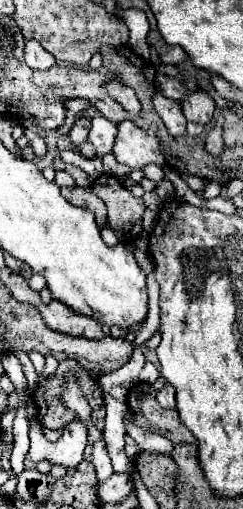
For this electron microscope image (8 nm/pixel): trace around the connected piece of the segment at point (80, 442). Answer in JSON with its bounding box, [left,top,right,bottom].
[28,418,86,468]

